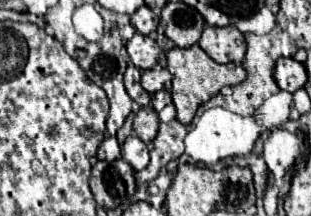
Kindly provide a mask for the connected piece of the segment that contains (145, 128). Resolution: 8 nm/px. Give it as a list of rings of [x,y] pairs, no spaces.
[[[144,106],[134,114],[134,134],[146,144],[154,140],[154,134],[158,134],[158,124],[160,120],[152,106]]]

